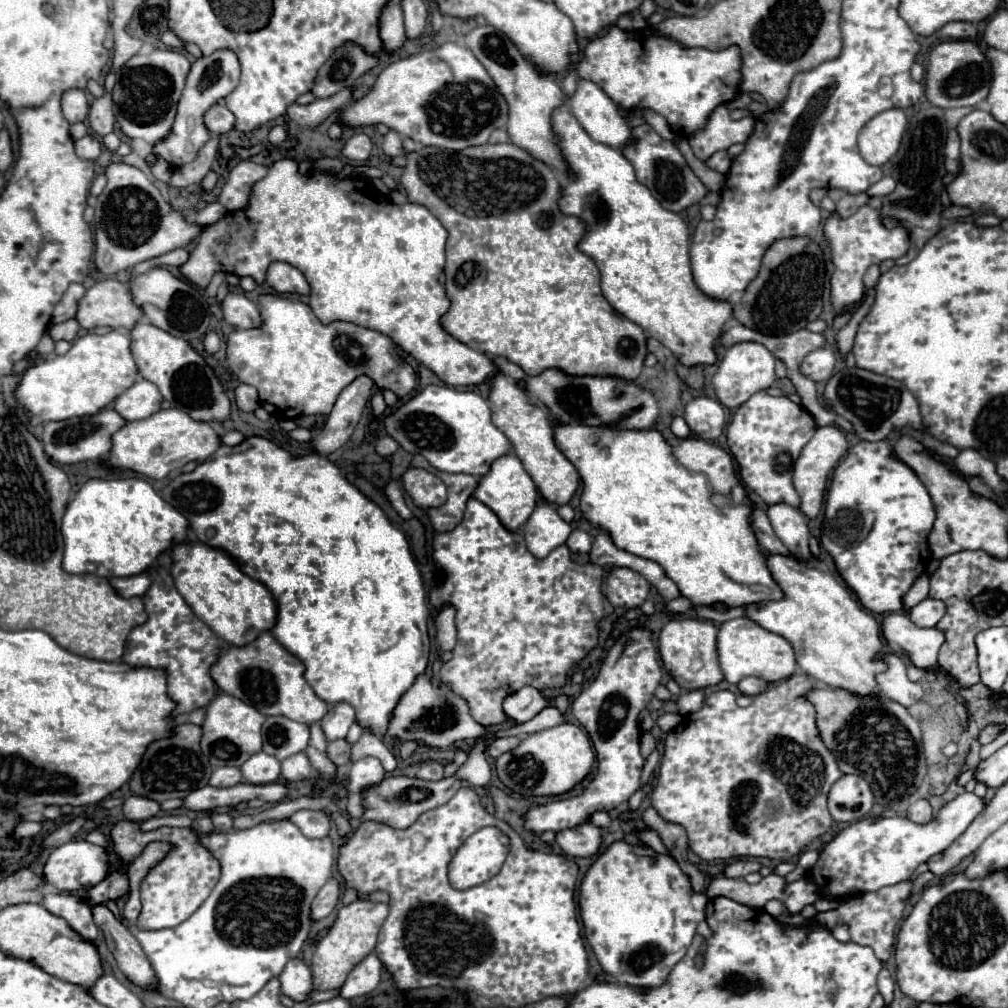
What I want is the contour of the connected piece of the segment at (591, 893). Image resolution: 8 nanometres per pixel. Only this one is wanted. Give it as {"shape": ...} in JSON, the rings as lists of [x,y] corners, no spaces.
{"shape":[[[623,840],[613,842],[603,854],[597,856],[579,886],[579,914],[587,944],[591,946],[605,974],[613,976],[615,982],[629,986],[655,988],[667,980],[673,966],[691,946],[697,924],[705,920],[705,908],[707,896],[691,890],[689,878],[671,856],[639,856]]]}

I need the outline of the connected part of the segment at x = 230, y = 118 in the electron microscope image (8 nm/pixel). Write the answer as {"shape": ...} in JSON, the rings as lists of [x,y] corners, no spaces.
{"shape":[[[215,104],[207,114],[205,114],[205,126],[213,132],[213,134],[225,134],[235,126],[235,116],[231,110],[227,110],[227,106],[219,106]]]}

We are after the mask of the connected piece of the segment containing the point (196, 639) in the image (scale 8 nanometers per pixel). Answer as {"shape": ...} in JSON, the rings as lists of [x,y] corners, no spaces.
{"shape":[[[157,568],[153,572],[151,586],[143,596],[143,604],[149,620],[143,626],[131,630],[123,662],[131,666],[151,666],[167,670],[167,686],[169,690],[173,690],[169,692],[169,696],[177,702],[175,716],[185,716],[197,708],[207,706],[217,694],[215,682],[211,678],[211,666],[219,658],[221,640],[193,614],[183,596],[177,592],[171,574],[165,568]]]}

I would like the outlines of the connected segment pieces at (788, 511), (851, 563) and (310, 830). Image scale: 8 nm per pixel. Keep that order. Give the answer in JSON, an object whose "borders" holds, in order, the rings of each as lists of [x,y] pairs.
{"borders":[[[[779,502],[767,508],[767,518],[777,534],[777,538],[787,546],[787,550],[801,558],[813,562],[813,556],[809,552],[809,528],[807,518],[793,506]]],[[[859,442],[833,472],[821,544],[869,612],[901,612],[905,592],[931,562],[927,534],[933,520],[935,508],[925,486],[909,466],[891,454],[889,442]]],[[[299,810],[289,818],[307,838],[325,838],[331,828],[331,818],[325,812]]]]}

